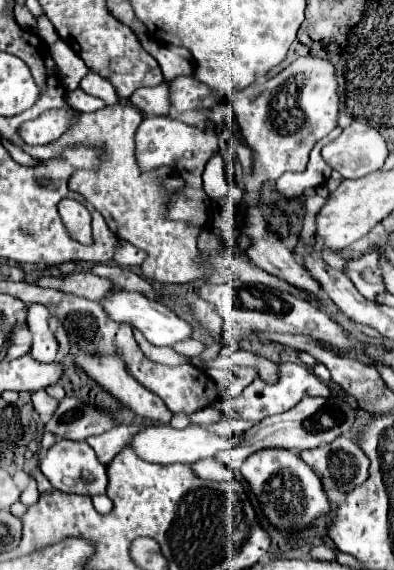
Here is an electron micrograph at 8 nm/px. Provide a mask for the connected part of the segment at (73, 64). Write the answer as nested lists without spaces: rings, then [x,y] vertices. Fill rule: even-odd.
[[[57,40],[51,46],[51,56],[53,56],[55,66],[57,66],[57,72],[59,72],[61,80],[63,80],[63,86],[67,90],[79,88],[81,78],[89,72],[89,68],[85,66],[85,62],[63,40]]]

